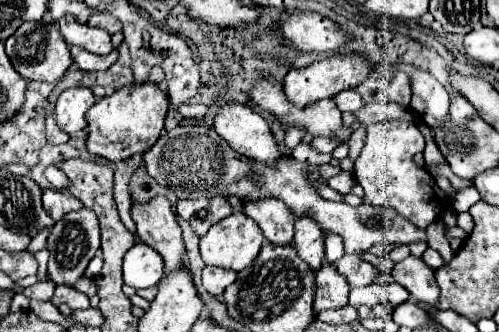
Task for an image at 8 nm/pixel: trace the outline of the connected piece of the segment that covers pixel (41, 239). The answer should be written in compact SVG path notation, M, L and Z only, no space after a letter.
M48 229L46 231L40 231L32 241L30 241L30 245L28 245L28 249L26 251L30 251L30 253L36 253L36 251L42 251L42 249L46 249L46 239L48 239Z

